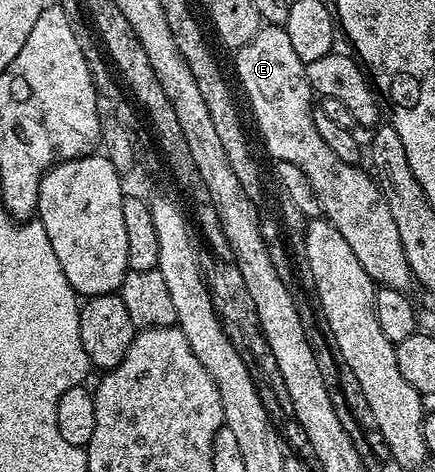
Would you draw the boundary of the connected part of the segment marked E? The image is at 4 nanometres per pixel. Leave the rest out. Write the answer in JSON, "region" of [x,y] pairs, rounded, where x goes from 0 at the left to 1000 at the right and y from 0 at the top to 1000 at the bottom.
{"region":[[[598,55],[582,87],[547,102],[538,117],[549,176],[577,216],[577,244],[595,267],[595,286],[605,292],[616,324],[625,328],[625,339],[671,343],[692,362],[733,430],[736,449],[784,494],[784,502],[802,511],[802,528],[811,528],[821,553],[830,553],[830,570],[848,578],[848,587],[864,604],[943,619],[949,608],[949,585],[940,570],[940,553],[931,553],[931,528],[922,528],[922,500],[913,494],[913,475],[903,470],[903,451],[894,451],[894,434],[885,426],[880,403],[841,360],[832,362],[832,352],[784,341],[784,333],[775,333],[775,324],[766,324],[756,307],[747,307],[738,282],[729,282],[720,195],[706,169],[706,144],[692,121],[683,121],[674,93],[664,89],[657,55]]]}

